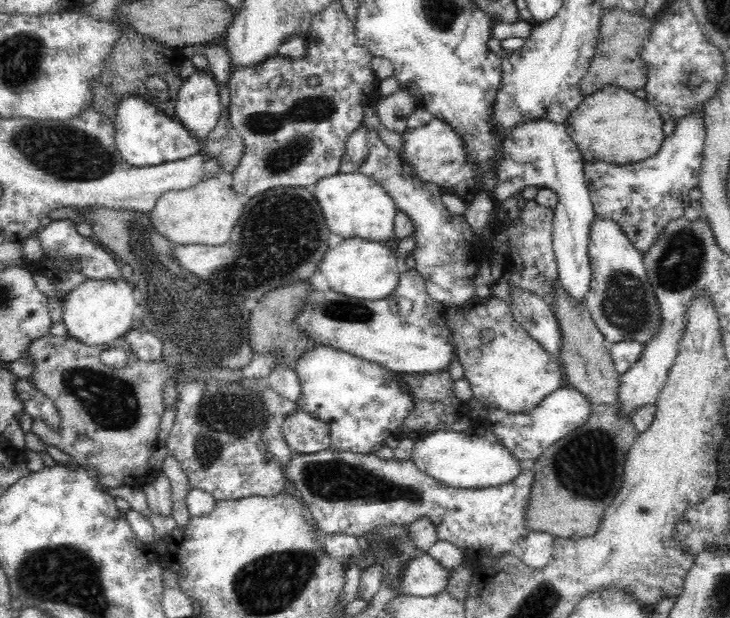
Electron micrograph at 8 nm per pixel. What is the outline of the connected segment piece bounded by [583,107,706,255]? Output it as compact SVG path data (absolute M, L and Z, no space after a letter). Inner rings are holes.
M697 107L676 123L676 129L666 137L662 147L651 158L636 163L588 162L584 165L590 198L595 215L616 220L631 239L632 246L644 252L660 238L660 232L674 219L684 215L690 206L689 192L698 186L704 154L706 125L705 108Z

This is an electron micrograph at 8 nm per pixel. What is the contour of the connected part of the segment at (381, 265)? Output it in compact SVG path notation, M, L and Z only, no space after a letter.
M354 237L342 240L335 248L329 248L320 262L319 269L334 292L350 298L376 300L386 298L398 286L400 270L396 258L393 245Z

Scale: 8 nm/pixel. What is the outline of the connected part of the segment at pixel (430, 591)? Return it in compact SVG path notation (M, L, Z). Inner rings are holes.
M428 553L414 557L396 580L398 595L432 597L446 591L453 569L448 569Z

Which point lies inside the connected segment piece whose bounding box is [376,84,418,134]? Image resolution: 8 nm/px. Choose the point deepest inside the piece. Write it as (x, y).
(394, 111)

